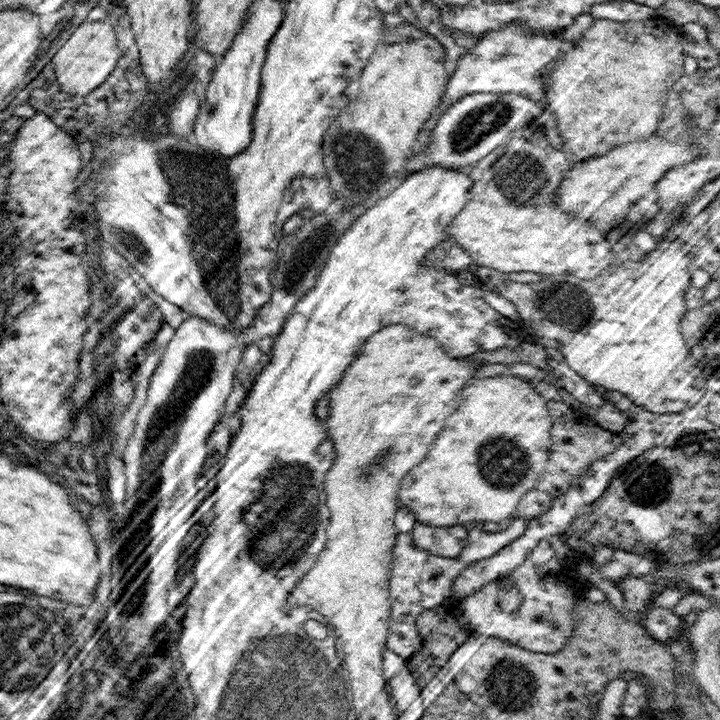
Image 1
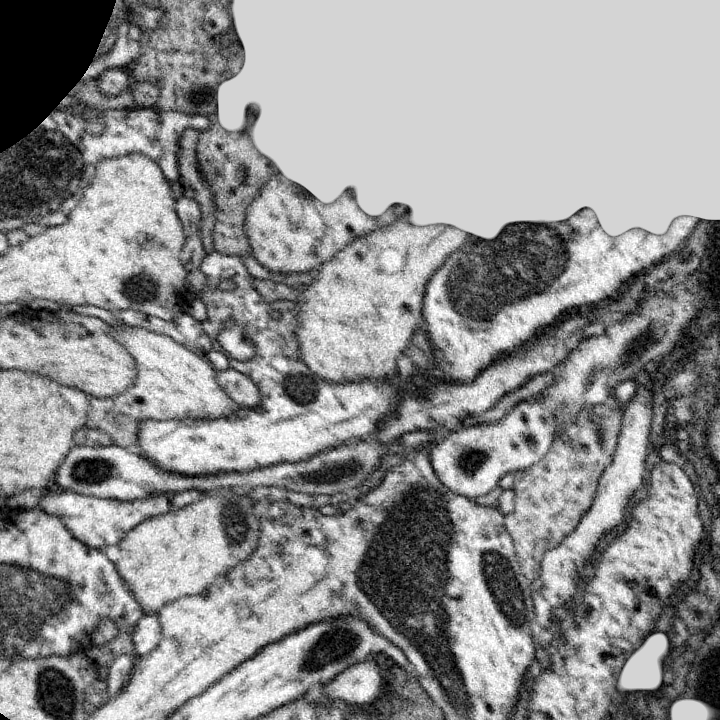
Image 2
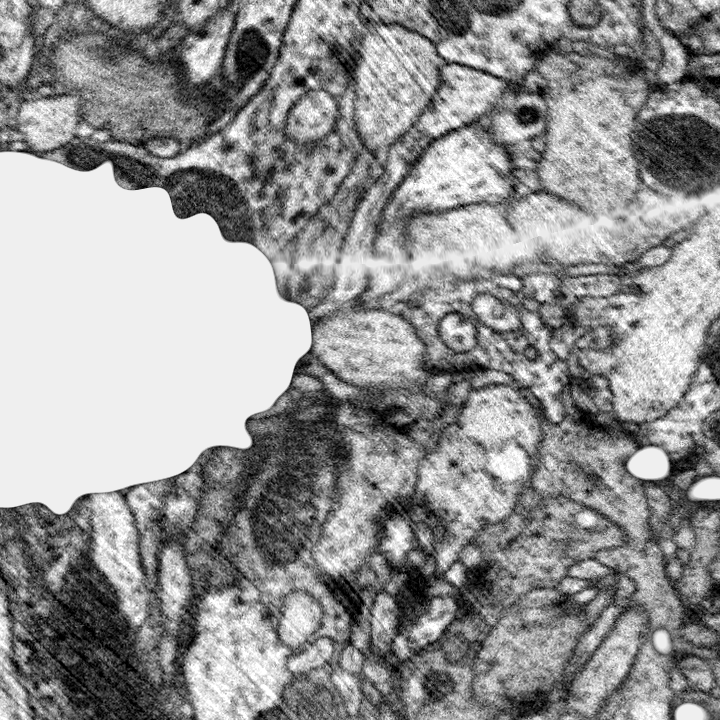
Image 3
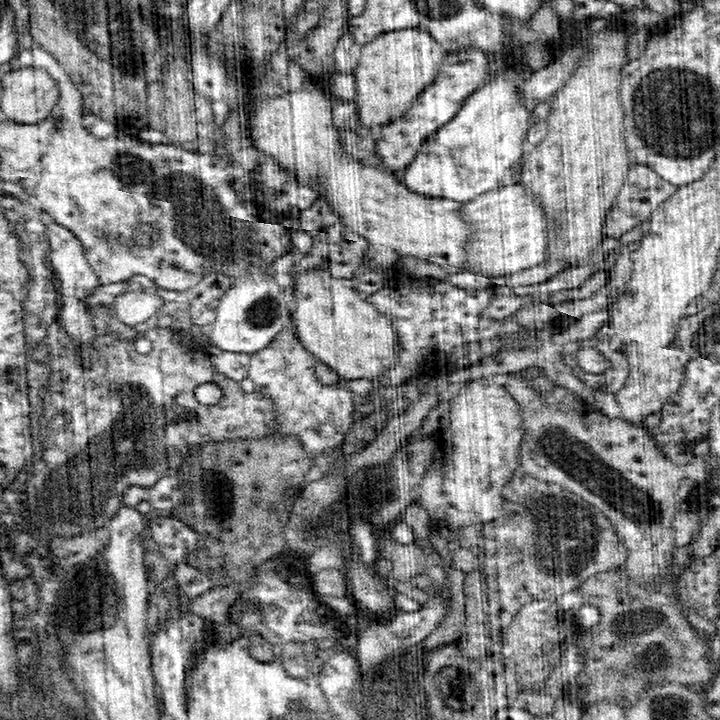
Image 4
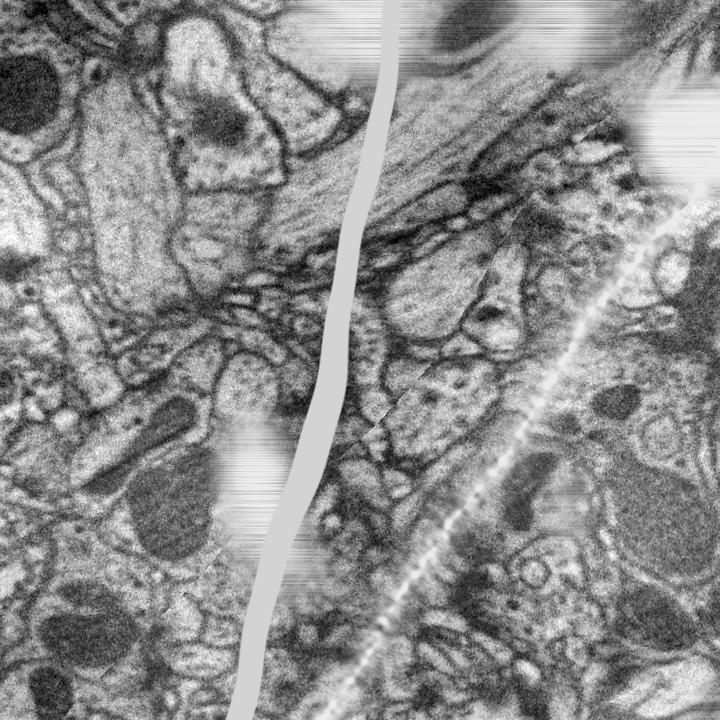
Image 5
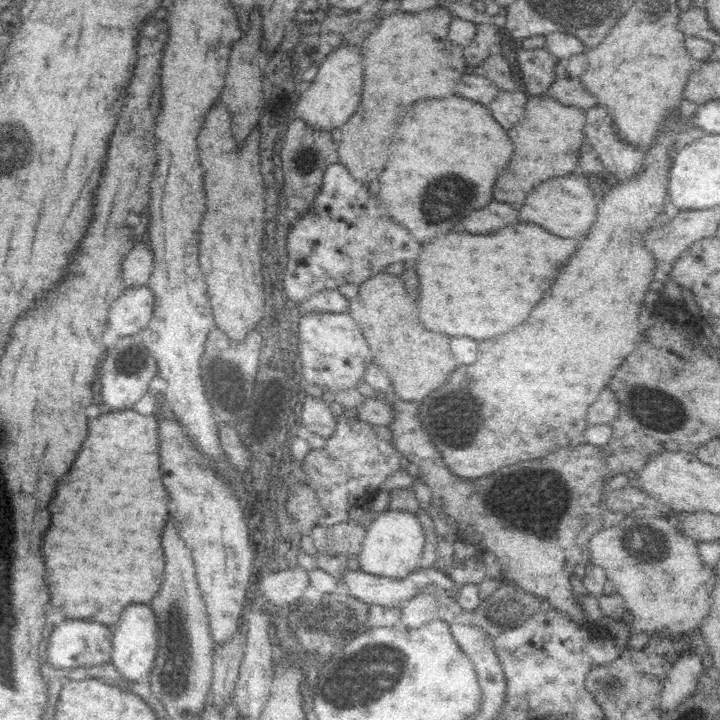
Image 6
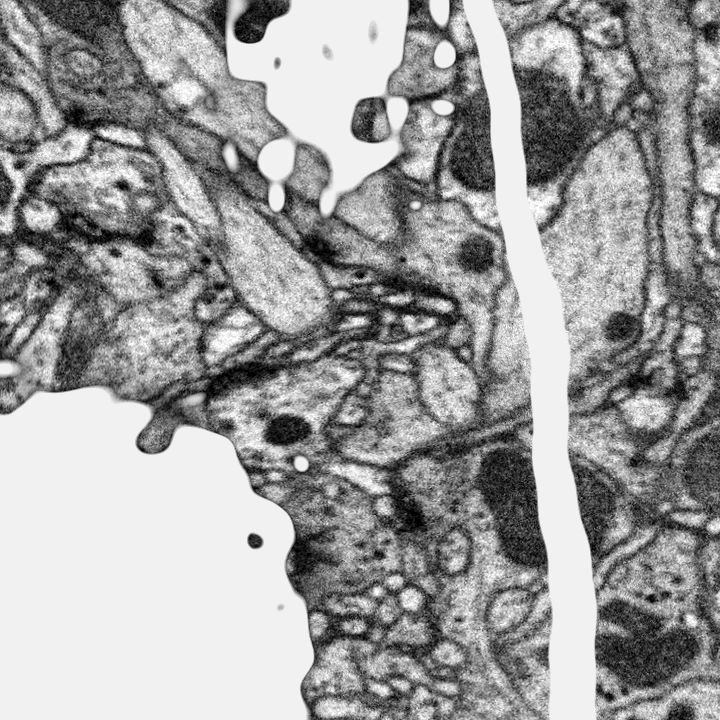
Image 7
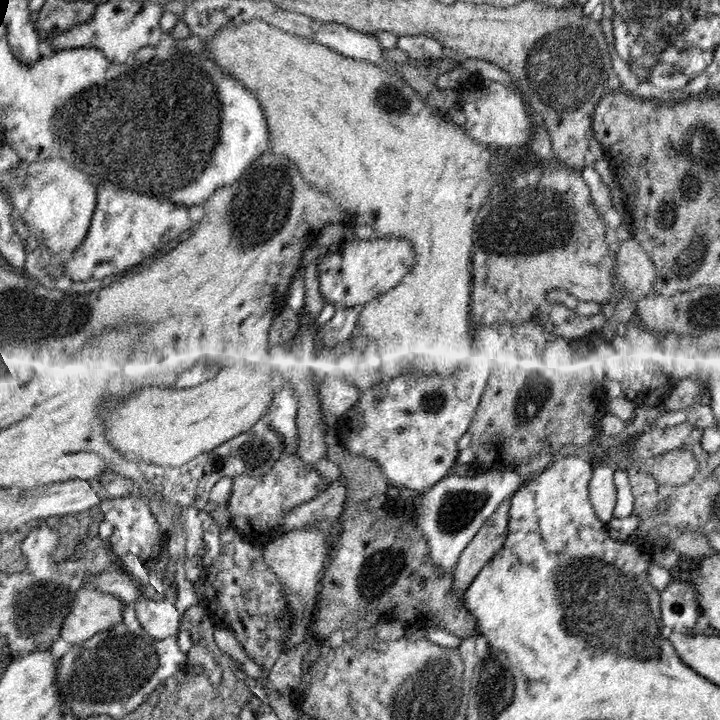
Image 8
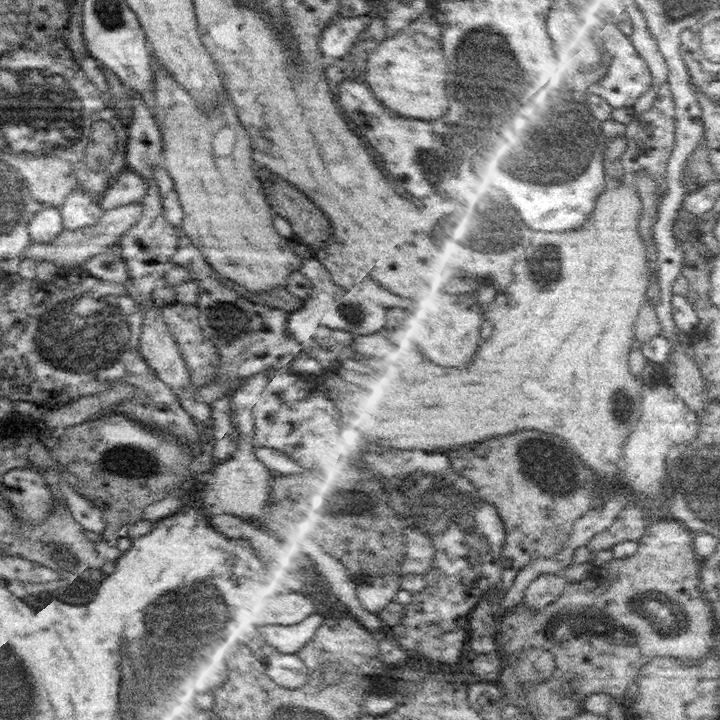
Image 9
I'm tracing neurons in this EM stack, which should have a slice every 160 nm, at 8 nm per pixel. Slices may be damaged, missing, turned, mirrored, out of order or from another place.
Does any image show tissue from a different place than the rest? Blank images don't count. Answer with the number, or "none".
6

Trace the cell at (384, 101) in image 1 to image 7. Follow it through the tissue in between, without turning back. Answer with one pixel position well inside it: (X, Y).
(420, 63)

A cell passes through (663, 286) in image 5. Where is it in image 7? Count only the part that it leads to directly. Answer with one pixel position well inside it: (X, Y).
(39, 216)

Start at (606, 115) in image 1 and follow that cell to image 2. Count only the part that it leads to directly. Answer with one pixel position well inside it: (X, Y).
(20, 438)

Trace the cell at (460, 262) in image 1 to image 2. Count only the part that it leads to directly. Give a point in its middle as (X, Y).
(241, 389)

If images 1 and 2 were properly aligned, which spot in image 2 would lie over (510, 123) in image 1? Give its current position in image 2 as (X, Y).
(103, 460)

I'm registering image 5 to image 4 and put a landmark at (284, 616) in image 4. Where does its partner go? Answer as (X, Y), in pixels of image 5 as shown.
(459, 629)

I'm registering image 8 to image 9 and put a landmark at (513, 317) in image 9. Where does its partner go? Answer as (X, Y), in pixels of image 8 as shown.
(360, 206)

